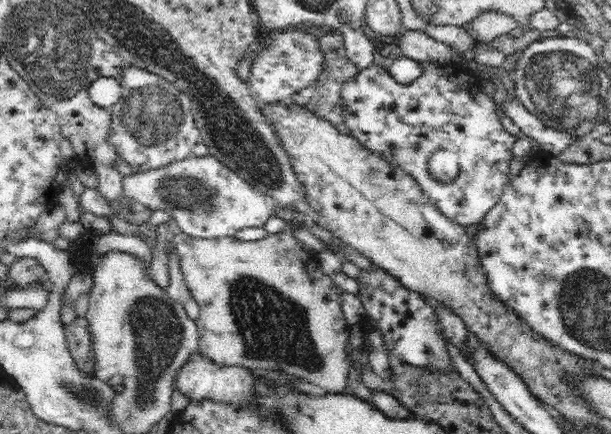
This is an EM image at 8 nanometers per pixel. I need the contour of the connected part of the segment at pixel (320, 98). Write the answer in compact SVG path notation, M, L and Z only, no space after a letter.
M332 32L324 38L320 38L322 42L322 52L324 52L324 70L322 70L322 76L310 84L306 90L302 90L300 94L294 96L294 102L298 106L306 106L308 110L312 110L314 114L326 118L332 122L332 126L336 126L338 130L342 130L342 134L348 134L350 136L350 130L346 128L344 124L344 118L342 118L342 98L340 98L340 86L358 72L358 66L348 58L348 52L346 52L346 40L344 40L344 34L340 32Z

